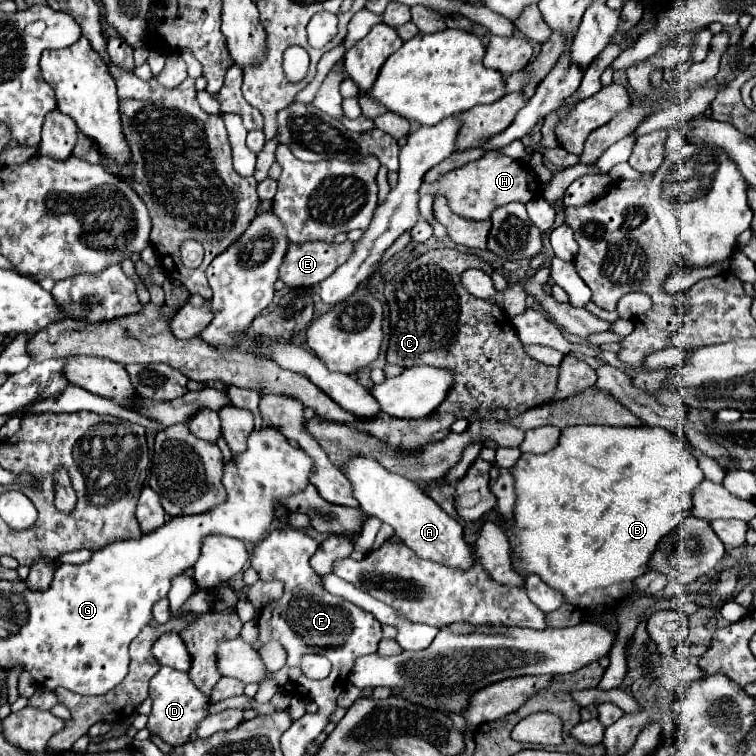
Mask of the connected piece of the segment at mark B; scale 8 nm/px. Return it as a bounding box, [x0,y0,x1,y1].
[495,426,703,614]

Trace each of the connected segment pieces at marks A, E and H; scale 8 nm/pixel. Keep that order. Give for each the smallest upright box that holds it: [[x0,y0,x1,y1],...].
[[343,456,473,570],[279,240,353,288],[421,152,541,220]]

